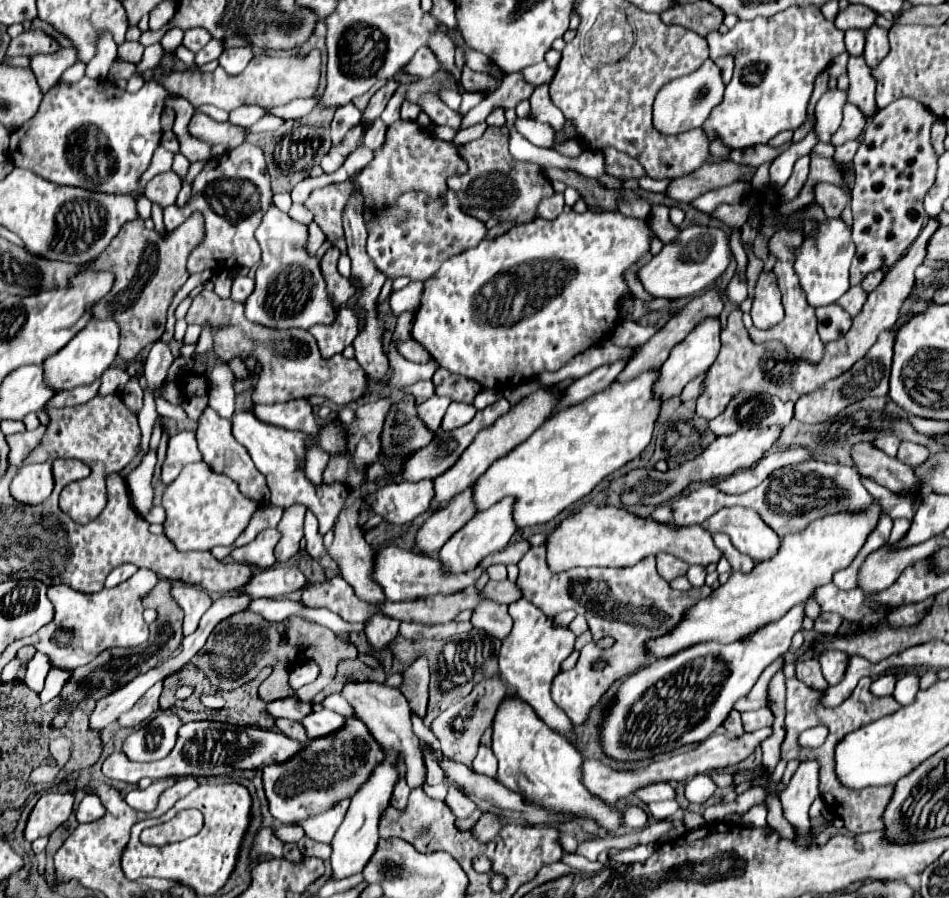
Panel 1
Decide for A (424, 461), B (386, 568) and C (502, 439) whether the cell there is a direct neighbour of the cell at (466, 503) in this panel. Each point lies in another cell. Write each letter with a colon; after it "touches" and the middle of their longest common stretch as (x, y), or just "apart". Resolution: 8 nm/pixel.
A: apart
B: touches (425, 553)
C: touches (453, 497)

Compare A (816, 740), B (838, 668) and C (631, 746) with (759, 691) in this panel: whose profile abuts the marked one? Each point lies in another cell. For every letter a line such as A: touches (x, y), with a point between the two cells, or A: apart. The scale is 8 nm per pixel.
A: apart
B: apart
C: touches (755, 683)

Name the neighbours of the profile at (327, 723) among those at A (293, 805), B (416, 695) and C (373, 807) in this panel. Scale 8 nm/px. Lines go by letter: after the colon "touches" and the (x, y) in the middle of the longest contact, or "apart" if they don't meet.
A: touches (332, 734)
B: apart
C: apart

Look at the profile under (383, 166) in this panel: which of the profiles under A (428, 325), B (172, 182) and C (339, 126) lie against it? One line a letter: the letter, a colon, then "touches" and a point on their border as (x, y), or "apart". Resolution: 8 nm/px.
A: apart
B: apart
C: apart

